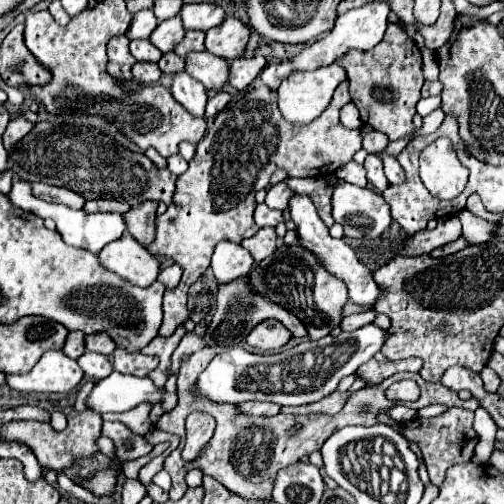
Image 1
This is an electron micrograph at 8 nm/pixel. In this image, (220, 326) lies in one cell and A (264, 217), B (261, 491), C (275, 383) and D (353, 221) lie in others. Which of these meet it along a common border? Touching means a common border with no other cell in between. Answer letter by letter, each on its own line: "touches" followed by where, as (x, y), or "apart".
A: apart
B: touches (204, 348)
C: touches (229, 347)
D: apart

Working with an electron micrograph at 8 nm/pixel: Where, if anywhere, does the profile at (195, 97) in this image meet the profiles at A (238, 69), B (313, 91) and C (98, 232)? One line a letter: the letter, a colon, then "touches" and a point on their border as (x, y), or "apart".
A: apart
B: apart
C: apart

